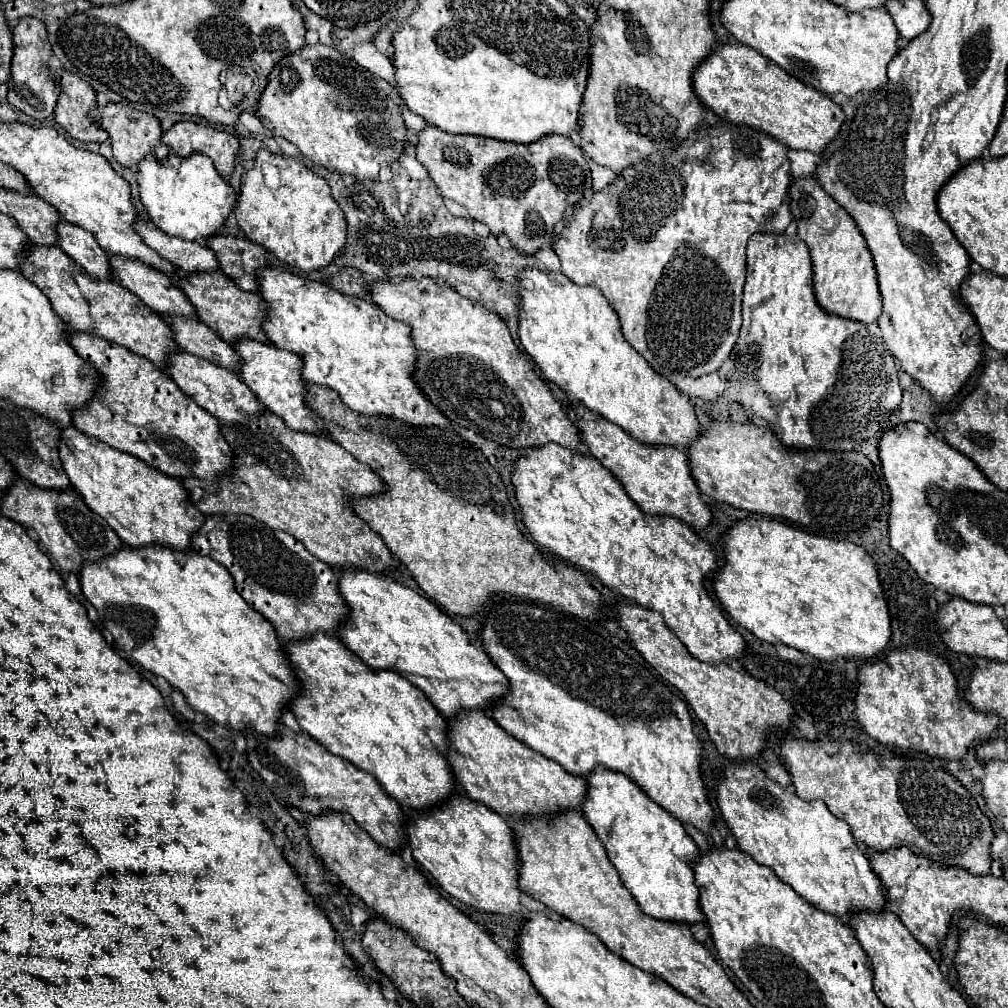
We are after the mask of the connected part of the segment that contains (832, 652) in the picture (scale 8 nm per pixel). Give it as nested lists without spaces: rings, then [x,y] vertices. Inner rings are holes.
[[[774,519],[738,521],[724,537],[726,567],[714,579],[714,589],[724,609],[744,629],[772,645],[784,643],[802,653],[810,653],[820,661],[878,657],[892,639],[892,617],[878,579],[876,561],[850,541],[834,541],[812,535]]]

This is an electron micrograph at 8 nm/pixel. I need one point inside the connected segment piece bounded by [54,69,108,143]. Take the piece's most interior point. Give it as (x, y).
(77, 98)

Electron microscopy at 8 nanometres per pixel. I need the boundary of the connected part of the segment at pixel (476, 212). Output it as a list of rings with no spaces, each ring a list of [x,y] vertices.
[[[434,125],[426,127],[418,137],[420,137],[420,143],[416,145],[418,161],[428,169],[440,193],[466,207],[470,217],[474,221],[488,225],[488,229],[494,235],[506,235],[510,243],[524,255],[536,255],[536,251],[550,247],[554,227],[556,223],[564,221],[568,209],[572,209],[574,207],[572,203],[576,203],[574,199],[582,199],[584,195],[594,195],[588,161],[584,157],[558,157],[558,143],[572,143],[572,139],[568,137],[554,135],[554,137],[544,137],[534,145],[514,145],[476,135],[452,135],[442,129],[436,129]]]

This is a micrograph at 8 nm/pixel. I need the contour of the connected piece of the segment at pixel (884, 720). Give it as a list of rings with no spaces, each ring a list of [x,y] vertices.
[[[902,647],[890,651],[882,661],[874,661],[874,665],[864,665],[858,671],[858,695],[856,695],[856,715],[858,723],[864,731],[882,745],[896,745],[902,749],[914,749],[926,753],[928,757],[938,757],[946,761],[960,761],[972,745],[980,745],[988,741],[994,731],[1000,727],[998,715],[984,715],[976,711],[970,703],[966,703],[958,693],[958,683],[948,667],[948,663],[924,649]]]

